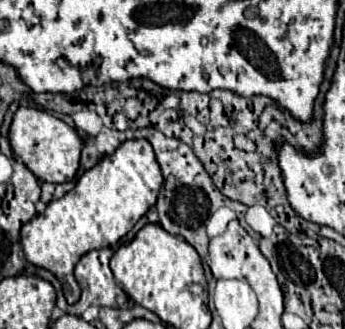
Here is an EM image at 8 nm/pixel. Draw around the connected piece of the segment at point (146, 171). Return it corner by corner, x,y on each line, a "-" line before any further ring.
147,140
121,142
113,154
99,160
91,170
85,170
73,190
49,202
43,214
37,214
21,226
21,244
27,260
33,266
53,272
63,284
67,302
75,304
79,300
79,284
73,268
79,258
93,248
107,248
121,240
155,206
161,186
163,174
151,144

